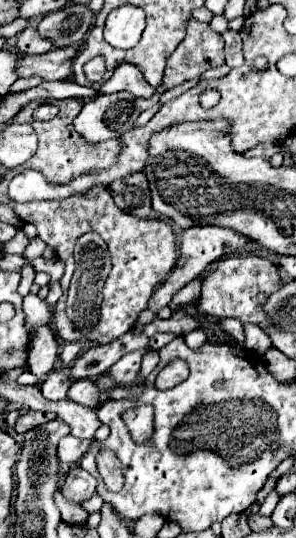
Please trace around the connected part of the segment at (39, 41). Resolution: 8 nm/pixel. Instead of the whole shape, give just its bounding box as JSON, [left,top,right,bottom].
[16,26,52,54]

